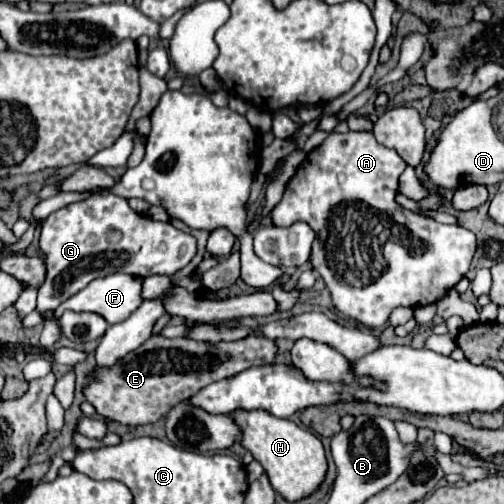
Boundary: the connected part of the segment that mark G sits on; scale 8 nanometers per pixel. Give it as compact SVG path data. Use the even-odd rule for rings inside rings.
M92 192L88 198L68 204L42 222L40 252L46 256L48 276L38 290L40 314L56 310L60 302L82 290L96 278L116 272L146 278L152 274L172 276L184 268L198 252L196 238L176 230L170 222L144 220L136 214L126 198L106 192Z

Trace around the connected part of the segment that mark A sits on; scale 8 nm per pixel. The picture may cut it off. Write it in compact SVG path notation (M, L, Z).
M334 132L298 166L282 200L272 210L276 226L306 222L316 232L324 244L324 270L316 272L330 288L336 310L372 328L382 328L396 306L418 308L440 300L466 276L476 252L476 236L470 230L440 224L428 216L406 210L396 202L398 178L404 168L406 162L398 152L378 144L370 132Z

